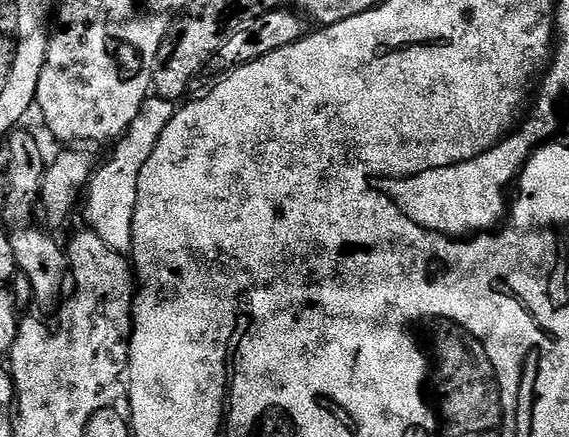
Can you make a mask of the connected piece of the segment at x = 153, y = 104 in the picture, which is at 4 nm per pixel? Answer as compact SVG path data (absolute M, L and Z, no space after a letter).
M151 94L140 105L140 113L136 113L136 121L122 134L122 138L113 144L114 152L106 164L99 166L94 174L90 176L90 182L84 192L84 203L86 199L86 219L89 230L94 231L114 251L129 252L132 241L132 221L136 213L136 189L138 188L138 174L144 169L148 157L152 157L152 149L156 149L156 141L160 141L160 133L168 129L168 121L172 121L176 110L175 100L161 99L158 95Z

